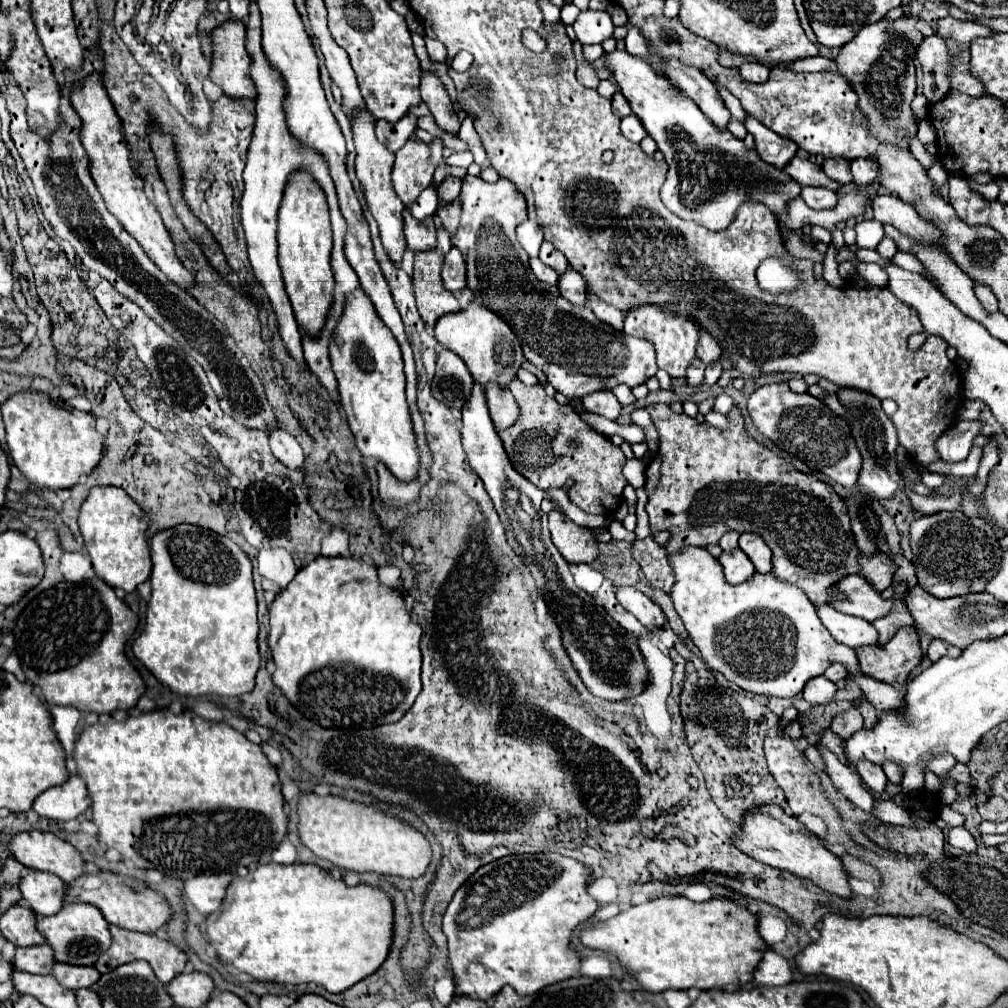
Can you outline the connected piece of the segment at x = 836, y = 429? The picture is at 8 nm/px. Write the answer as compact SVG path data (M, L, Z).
M766 384L754 390L748 398L748 414L758 428L758 432L770 438L780 450L796 456L812 470L828 476L830 480L852 488L858 480L862 458L852 440L850 426L844 418L836 416L822 400L810 396L808 392L796 394L782 384Z

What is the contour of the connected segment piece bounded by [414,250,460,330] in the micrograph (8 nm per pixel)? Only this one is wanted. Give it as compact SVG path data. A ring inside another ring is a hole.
M428 250L428 252L416 252L416 262L414 262L414 294L418 302L418 312L426 324L428 330L434 328L436 320L444 314L458 312L460 304L442 286L442 268L444 256L440 250Z

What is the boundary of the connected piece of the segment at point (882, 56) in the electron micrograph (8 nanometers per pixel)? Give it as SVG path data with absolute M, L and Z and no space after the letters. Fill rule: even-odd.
M900 16L898 20L880 20L862 28L848 44L842 46L836 64L838 70L854 84L862 112L870 118L870 130L880 138L908 148L908 136L916 134L910 102L916 96L914 56L920 40L934 30L918 16Z

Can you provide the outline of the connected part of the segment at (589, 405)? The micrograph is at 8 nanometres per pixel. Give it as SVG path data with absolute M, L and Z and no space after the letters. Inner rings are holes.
M604 390L604 392L592 392L588 396L582 398L582 404L588 412L594 412L594 414L600 414L608 420L616 420L616 416L620 414L620 402L616 400L616 396L610 392L610 390Z

